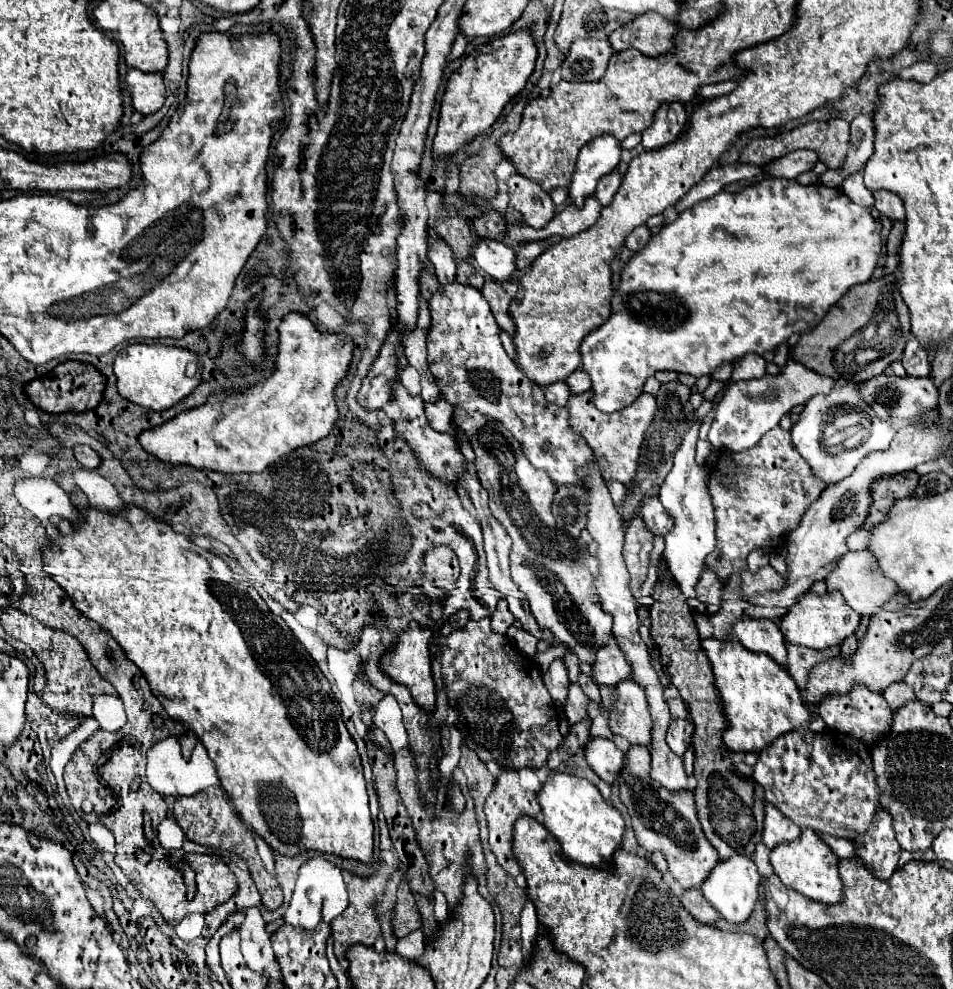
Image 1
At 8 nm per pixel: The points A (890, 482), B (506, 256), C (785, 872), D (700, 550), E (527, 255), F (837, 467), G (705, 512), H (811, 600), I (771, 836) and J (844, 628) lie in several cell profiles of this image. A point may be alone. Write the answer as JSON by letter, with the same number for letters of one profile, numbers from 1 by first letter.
{"A":1,"B":2,"C":3,"D":4,"E":5,"F":6,"G":4,"H":7,"I":8,"J":7}

